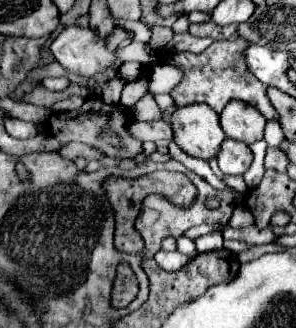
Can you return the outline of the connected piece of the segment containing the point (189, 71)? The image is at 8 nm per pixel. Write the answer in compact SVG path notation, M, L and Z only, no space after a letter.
M221 40L221 42L213 42L209 52L205 52L205 56L197 56L191 52L177 52L175 50L165 50L161 52L161 64L169 64L169 66L177 66L183 72L183 80L171 90L171 96L175 98L177 106L187 106L193 102L205 102L209 104L217 114L221 114L223 106L229 100L243 100L251 106L255 106L267 120L269 118L277 118L275 108L271 106L265 88L245 66L245 58L243 58L243 50L247 48L245 40L239 42L229 42L229 40Z

